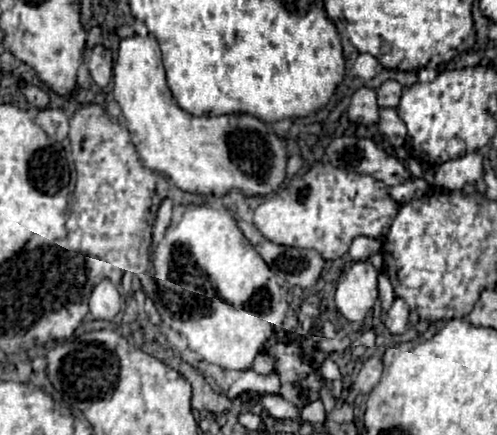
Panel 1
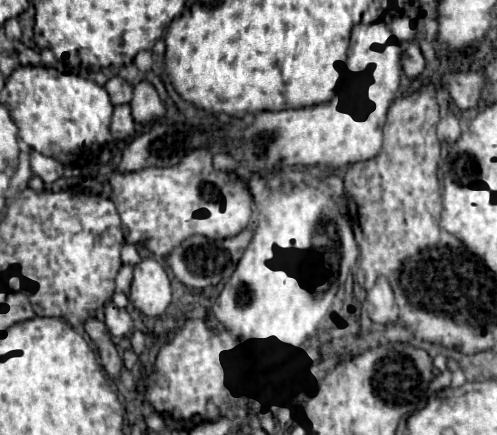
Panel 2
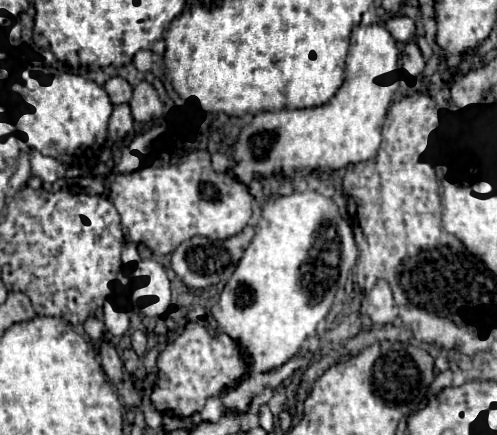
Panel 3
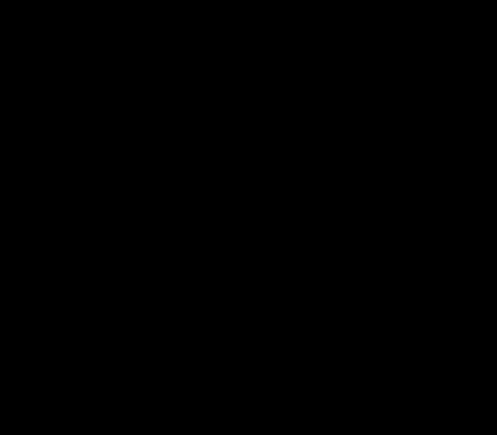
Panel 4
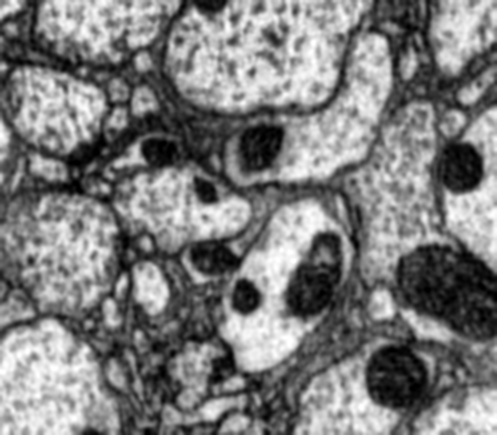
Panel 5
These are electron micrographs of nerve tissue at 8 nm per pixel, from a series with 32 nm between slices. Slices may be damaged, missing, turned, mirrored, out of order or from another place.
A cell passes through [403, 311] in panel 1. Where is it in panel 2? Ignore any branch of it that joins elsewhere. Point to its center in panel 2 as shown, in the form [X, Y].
[119, 322]

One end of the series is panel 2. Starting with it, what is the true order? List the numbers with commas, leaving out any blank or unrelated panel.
2, 3, 5, 1

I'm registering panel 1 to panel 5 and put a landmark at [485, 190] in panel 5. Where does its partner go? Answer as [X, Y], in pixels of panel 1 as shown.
[21, 194]

